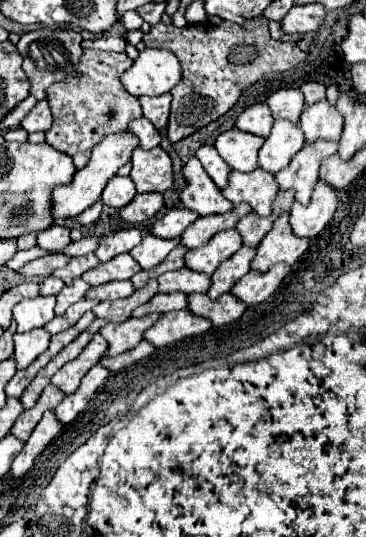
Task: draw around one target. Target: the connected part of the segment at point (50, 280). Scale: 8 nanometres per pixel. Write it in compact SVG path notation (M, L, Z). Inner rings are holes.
M47 277L43 283L41 283L41 295L57 295L61 289L63 289L63 281L57 279L57 277Z

